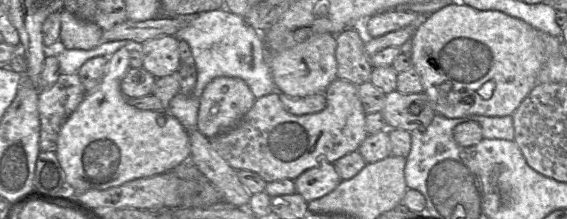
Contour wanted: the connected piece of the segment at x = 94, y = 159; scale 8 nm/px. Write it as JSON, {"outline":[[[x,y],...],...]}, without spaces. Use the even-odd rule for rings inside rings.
{"outline":[[[127,43],[126,46],[118,49],[113,55],[109,57],[107,71],[101,83],[93,91],[86,94],[85,98],[78,106],[78,108],[73,112],[73,114],[65,122],[61,131],[59,133],[56,155],[58,161],[64,171],[65,179],[67,185],[71,188],[70,192],[85,192],[88,190],[105,190],[111,187],[120,186],[126,182],[139,179],[152,177],[155,175],[164,174],[166,172],[172,171],[178,166],[188,162],[190,160],[191,148],[190,148],[190,138],[189,130],[174,116],[172,116],[168,110],[166,111],[152,111],[152,110],[140,110],[133,105],[131,105],[128,99],[123,95],[121,91],[121,82],[126,75],[127,71],[130,69],[130,54],[134,48],[140,48],[141,43]]]}

